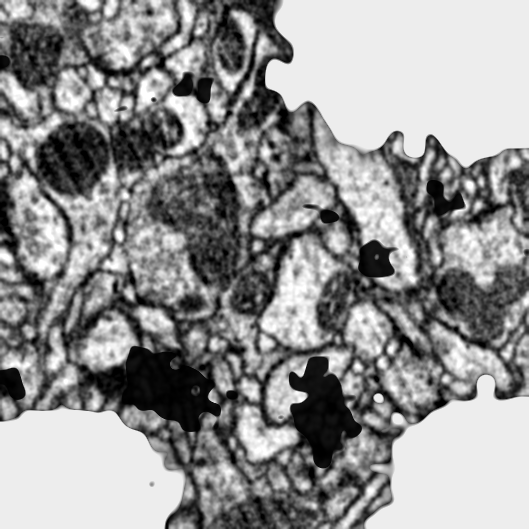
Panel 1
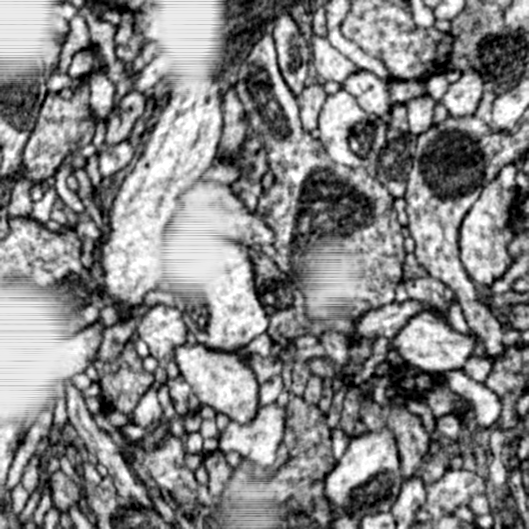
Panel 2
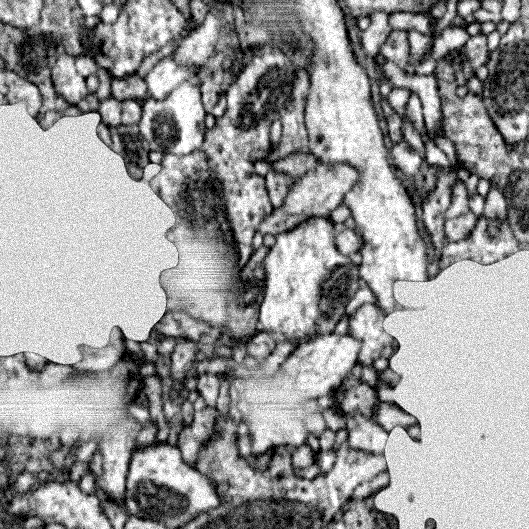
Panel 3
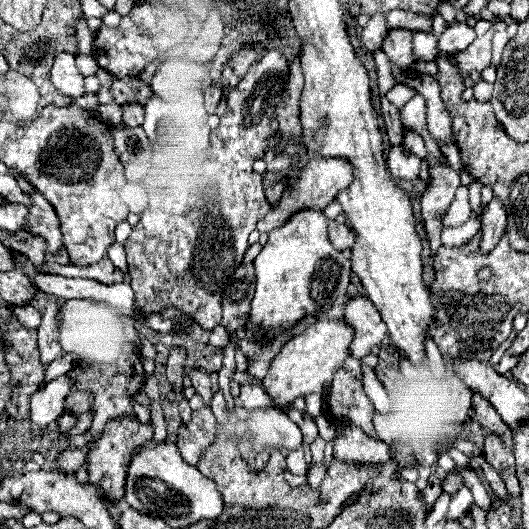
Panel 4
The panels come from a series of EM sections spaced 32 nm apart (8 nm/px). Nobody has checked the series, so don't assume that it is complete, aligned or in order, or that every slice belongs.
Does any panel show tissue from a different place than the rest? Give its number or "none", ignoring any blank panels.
none

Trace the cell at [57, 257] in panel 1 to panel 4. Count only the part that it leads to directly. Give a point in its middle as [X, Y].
[43, 218]

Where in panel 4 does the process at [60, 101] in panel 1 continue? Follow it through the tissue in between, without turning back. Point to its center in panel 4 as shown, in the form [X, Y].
[64, 75]

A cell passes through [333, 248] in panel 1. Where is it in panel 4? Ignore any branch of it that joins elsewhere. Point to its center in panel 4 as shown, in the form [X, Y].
[342, 237]

